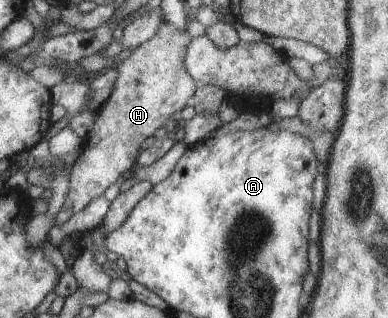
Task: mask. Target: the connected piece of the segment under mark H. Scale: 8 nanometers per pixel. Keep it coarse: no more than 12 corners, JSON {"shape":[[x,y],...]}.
{"shape":[[164,21],[117,66],[71,169],[73,215],[188,107],[192,38]]}

